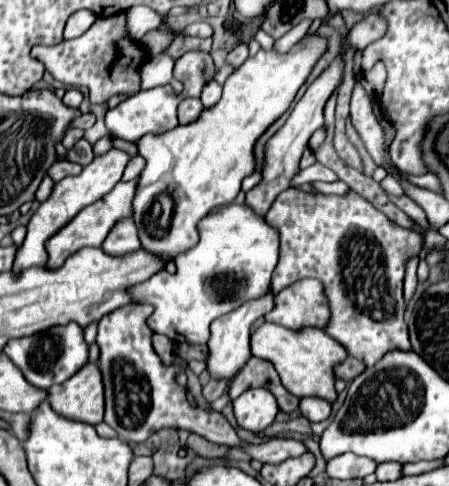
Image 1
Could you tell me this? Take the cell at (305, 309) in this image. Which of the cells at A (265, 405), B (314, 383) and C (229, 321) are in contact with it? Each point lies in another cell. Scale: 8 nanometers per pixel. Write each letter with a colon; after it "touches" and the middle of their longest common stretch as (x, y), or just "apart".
A: apart
B: touches (292, 328)
C: touches (272, 308)

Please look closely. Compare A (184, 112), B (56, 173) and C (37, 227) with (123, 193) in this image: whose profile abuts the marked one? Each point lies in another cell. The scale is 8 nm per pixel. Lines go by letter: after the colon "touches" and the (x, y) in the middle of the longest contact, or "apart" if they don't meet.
A: apart
B: apart
C: touches (73, 218)

